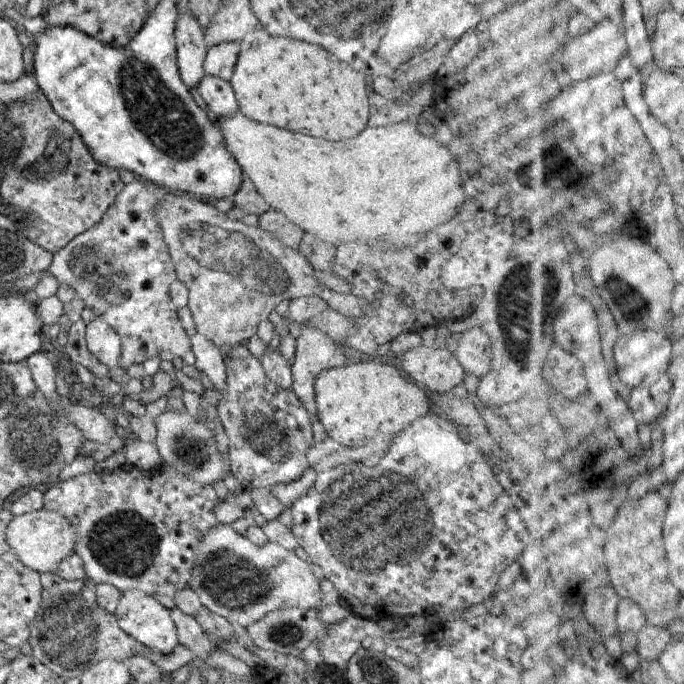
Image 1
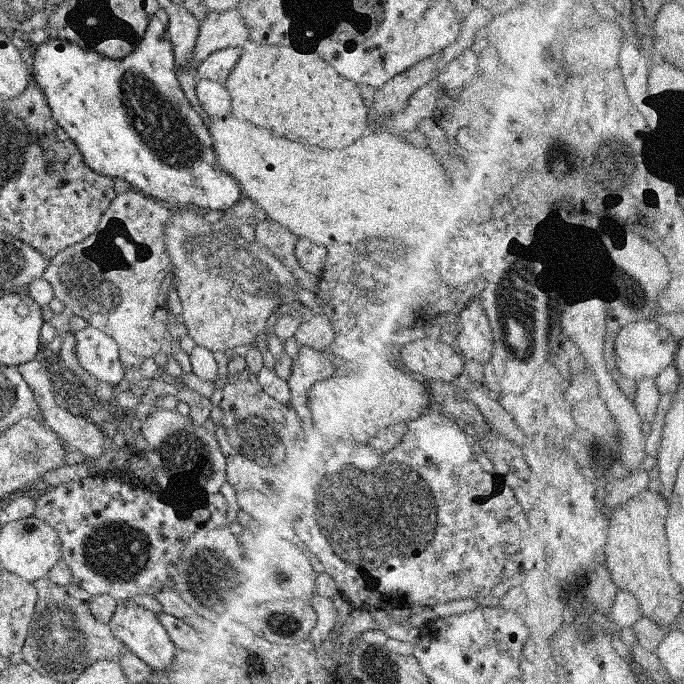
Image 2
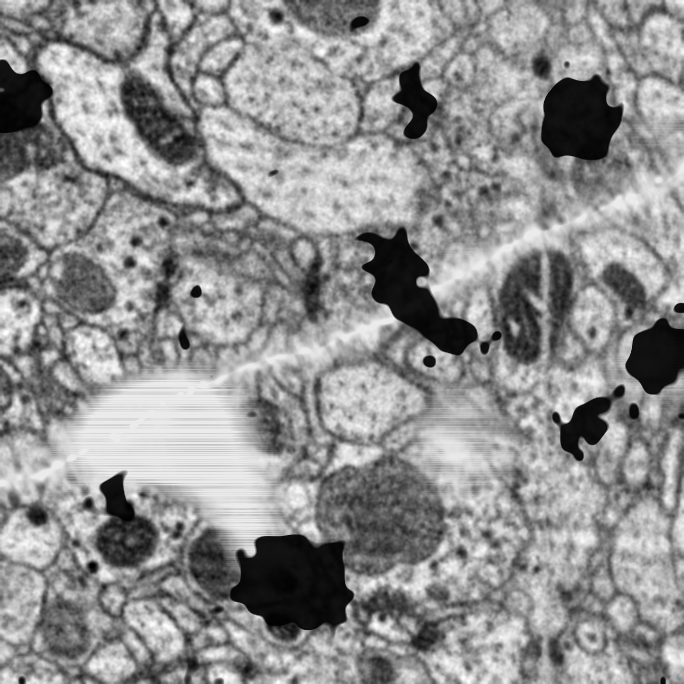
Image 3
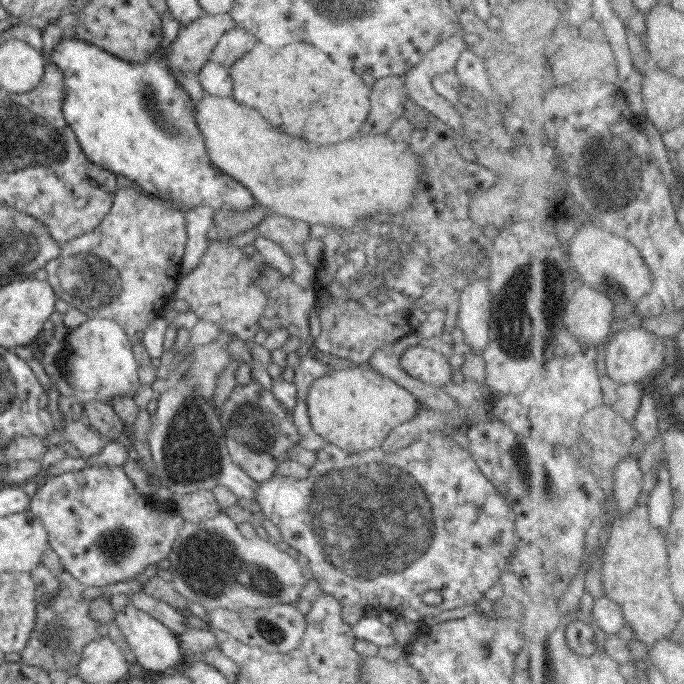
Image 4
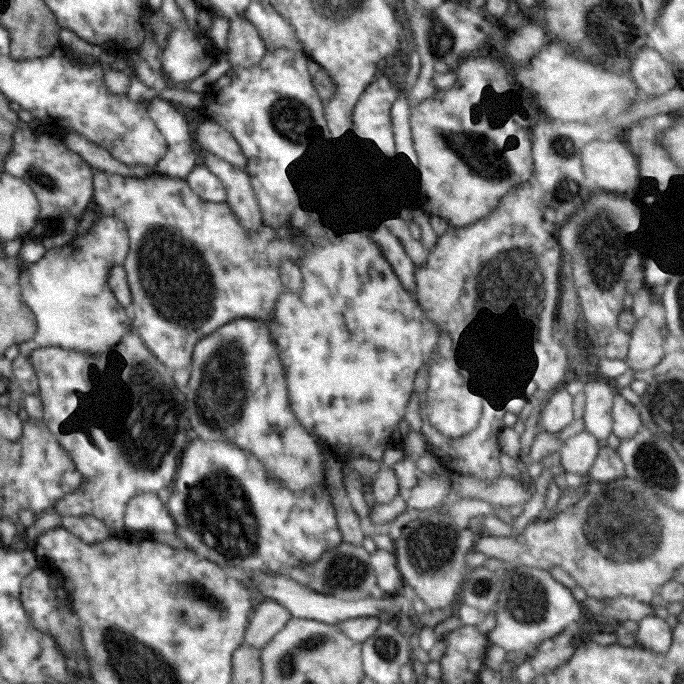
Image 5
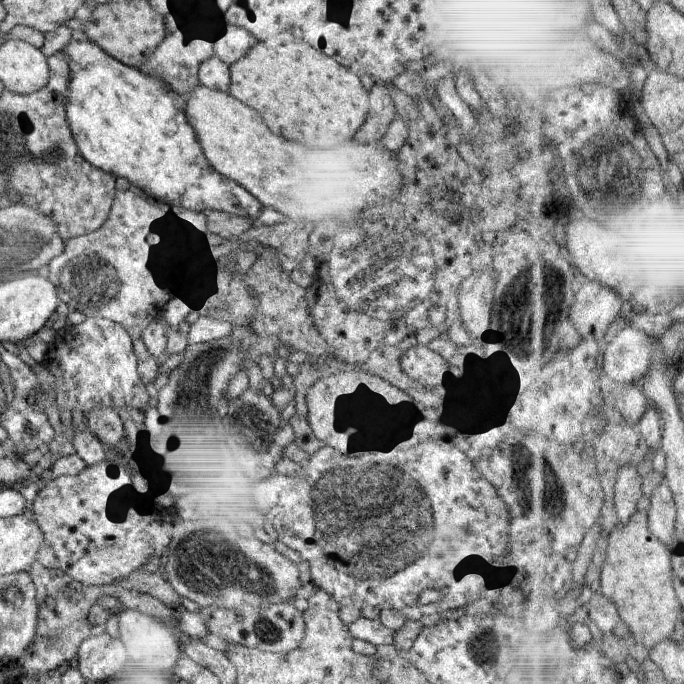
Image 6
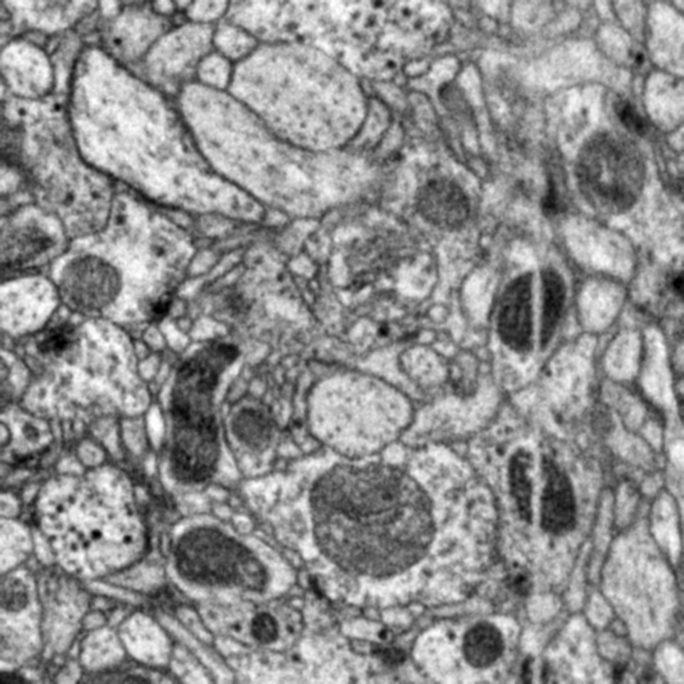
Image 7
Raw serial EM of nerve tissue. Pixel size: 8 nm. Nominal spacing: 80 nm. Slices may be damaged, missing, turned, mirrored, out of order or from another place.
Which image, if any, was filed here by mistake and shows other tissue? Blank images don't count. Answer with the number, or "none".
5

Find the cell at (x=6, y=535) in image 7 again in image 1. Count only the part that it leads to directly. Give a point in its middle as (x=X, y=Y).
(x=42, y=540)

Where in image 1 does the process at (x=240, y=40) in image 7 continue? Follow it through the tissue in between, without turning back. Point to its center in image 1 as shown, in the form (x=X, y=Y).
(x=221, y=59)

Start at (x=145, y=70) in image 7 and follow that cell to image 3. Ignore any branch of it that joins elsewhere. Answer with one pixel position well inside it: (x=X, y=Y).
(x=208, y=29)

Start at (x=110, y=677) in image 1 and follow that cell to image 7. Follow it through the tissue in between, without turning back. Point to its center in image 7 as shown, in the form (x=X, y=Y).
(x=102, y=651)

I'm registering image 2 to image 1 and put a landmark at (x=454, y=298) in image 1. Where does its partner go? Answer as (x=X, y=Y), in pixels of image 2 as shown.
(x=457, y=291)

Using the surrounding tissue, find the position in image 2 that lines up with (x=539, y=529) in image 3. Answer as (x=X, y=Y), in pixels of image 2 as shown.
(x=535, y=526)

